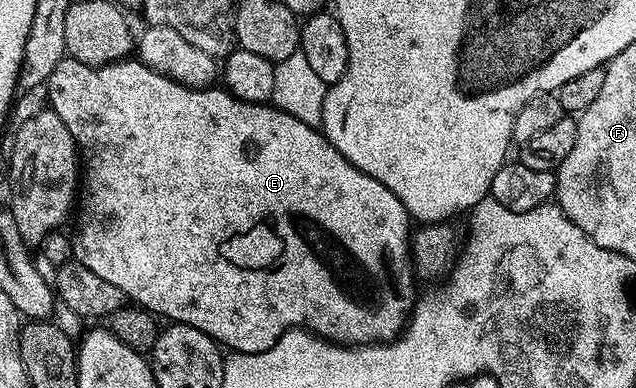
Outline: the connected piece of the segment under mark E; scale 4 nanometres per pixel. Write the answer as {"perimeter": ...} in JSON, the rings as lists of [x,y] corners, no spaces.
{"perimeter":[[[129,58],[116,64],[105,64],[101,68],[87,66],[78,60],[63,59],[59,62],[59,66],[55,66],[55,74],[51,74],[47,85],[48,92],[48,107],[52,108],[55,114],[59,114],[59,118],[63,118],[63,126],[67,126],[67,130],[71,130],[71,138],[77,144],[79,160],[83,165],[83,175],[79,180],[79,211],[76,213],[76,216],[78,215],[77,233],[72,233],[71,236],[73,241],[73,260],[78,264],[87,266],[87,270],[92,270],[93,273],[99,274],[99,278],[111,282],[111,286],[115,286],[125,295],[126,301],[132,302],[136,307],[143,308],[147,312],[152,312],[158,318],[166,316],[166,321],[174,324],[186,324],[195,330],[203,330],[203,334],[207,334],[213,340],[216,340],[218,345],[224,346],[226,349],[229,347],[229,350],[233,352],[262,352],[271,346],[275,346],[275,342],[279,342],[279,338],[283,333],[295,328],[304,328],[312,332],[314,336],[320,336],[323,340],[346,346],[388,342],[397,339],[401,335],[407,323],[407,314],[414,311],[415,299],[413,300],[413,295],[417,292],[416,286],[413,285],[415,269],[411,251],[411,227],[409,228],[411,217],[409,211],[403,206],[403,202],[399,202],[399,198],[395,198],[395,194],[391,194],[391,190],[387,190],[387,186],[383,186],[383,182],[375,182],[375,178],[363,174],[354,164],[347,162],[347,158],[343,158],[343,154],[339,154],[335,150],[335,146],[325,136],[324,131],[307,126],[307,122],[299,122],[299,118],[291,118],[291,114],[274,108],[272,103],[252,104],[251,102],[237,100],[221,86],[188,88],[182,84],[176,84],[171,78],[151,71],[146,64],[142,64],[136,58]]]}

